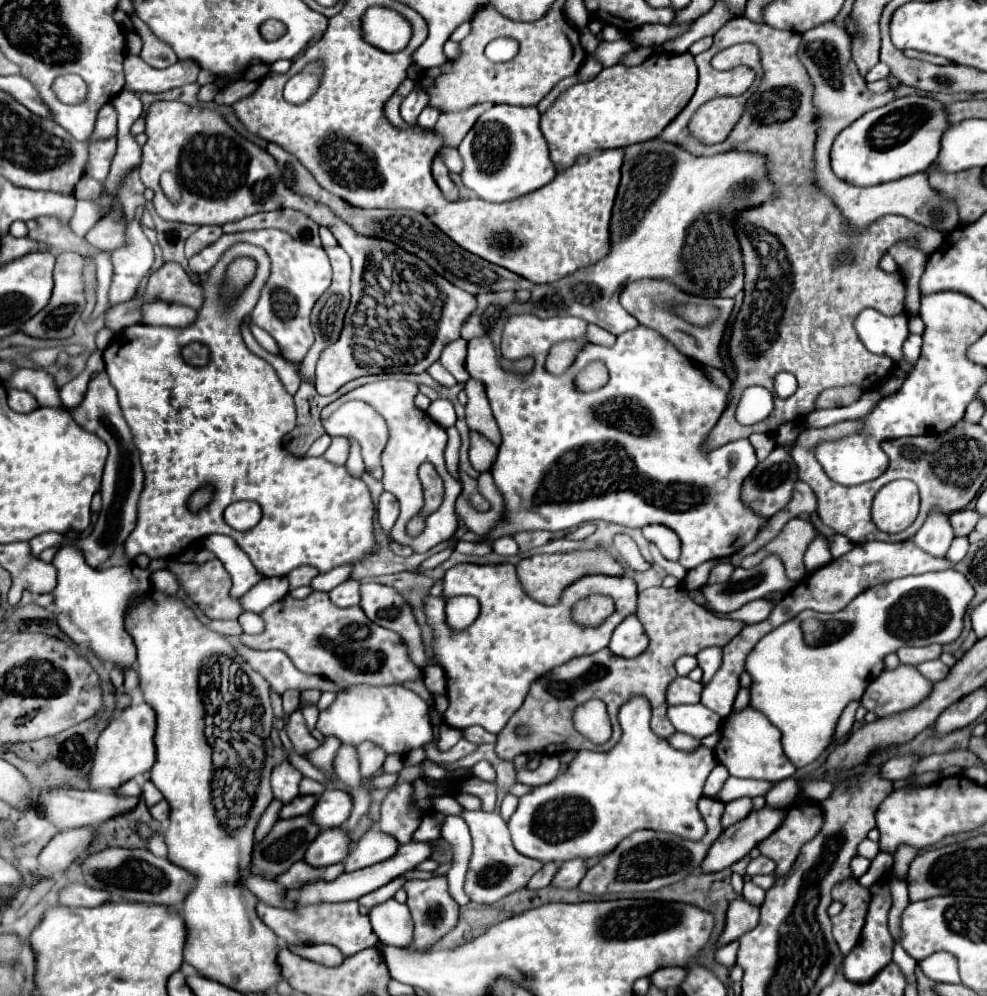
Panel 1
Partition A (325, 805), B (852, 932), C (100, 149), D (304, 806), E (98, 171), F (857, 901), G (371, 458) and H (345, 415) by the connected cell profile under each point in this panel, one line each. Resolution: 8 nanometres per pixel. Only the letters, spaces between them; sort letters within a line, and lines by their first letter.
A
B F
C E
D
G H

